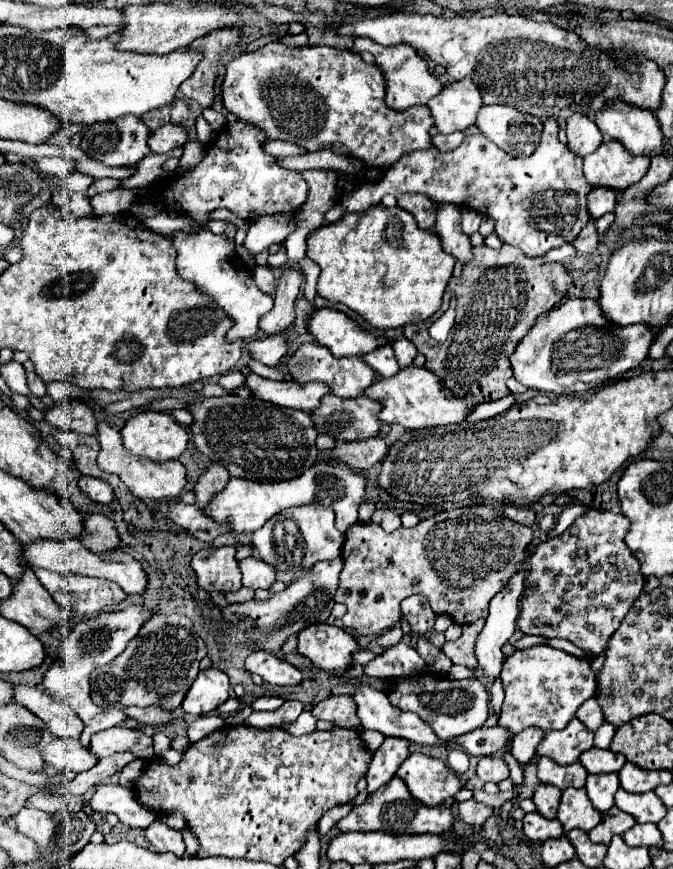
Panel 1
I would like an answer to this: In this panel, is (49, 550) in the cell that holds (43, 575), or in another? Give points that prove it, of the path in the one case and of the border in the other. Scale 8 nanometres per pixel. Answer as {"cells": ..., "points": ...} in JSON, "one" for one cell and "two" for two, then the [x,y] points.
{"cells":"two","points":[[33,568],[40,567],[62,573],[63,575],[74,573],[75,575],[84,575],[85,577],[108,579],[109,581],[114,581],[122,589]]}

